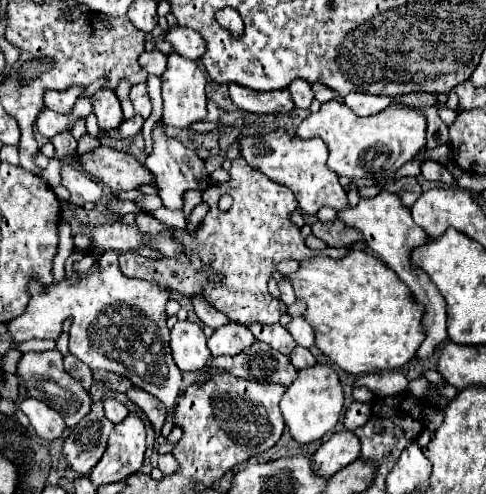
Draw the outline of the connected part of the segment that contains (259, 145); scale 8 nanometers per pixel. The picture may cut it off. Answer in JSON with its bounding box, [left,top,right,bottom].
[239,130,347,216]

